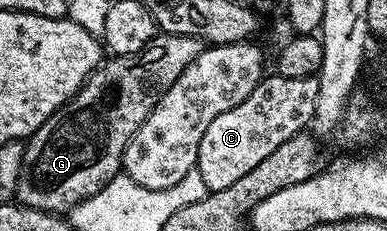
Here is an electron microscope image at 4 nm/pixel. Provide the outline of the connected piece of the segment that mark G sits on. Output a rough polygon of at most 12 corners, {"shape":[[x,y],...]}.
{"shape":[[206,48],[102,60],[28,138],[16,200],[68,214]]}

